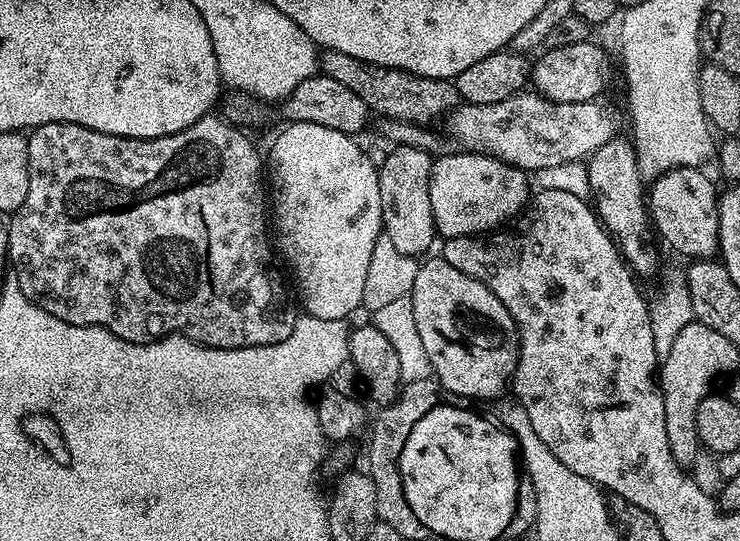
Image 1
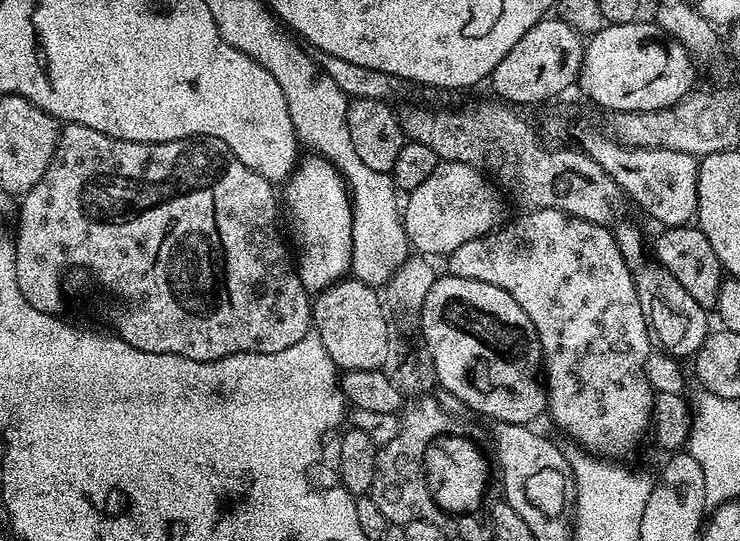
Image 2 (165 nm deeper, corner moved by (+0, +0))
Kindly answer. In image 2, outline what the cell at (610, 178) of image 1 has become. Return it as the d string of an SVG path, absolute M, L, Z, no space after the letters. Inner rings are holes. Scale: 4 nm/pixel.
M619 224L614 228L618 250L622 250L622 258L638 290L638 302L642 306L642 314L646 318L648 335L651 336L653 345L667 356L695 357L710 331L709 313L698 302L694 302L694 298L690 298L686 290L682 290L682 282L678 282L661 264L650 262L649 253L648 256L644 253L644 236L638 225Z

